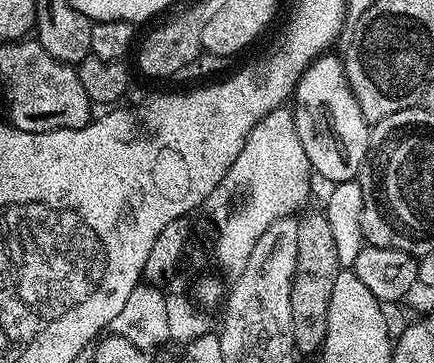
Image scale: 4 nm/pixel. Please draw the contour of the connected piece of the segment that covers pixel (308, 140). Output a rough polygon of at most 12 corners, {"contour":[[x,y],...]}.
{"contour":[[329,52],[298,80],[292,119],[319,177],[355,179],[370,123]]}

